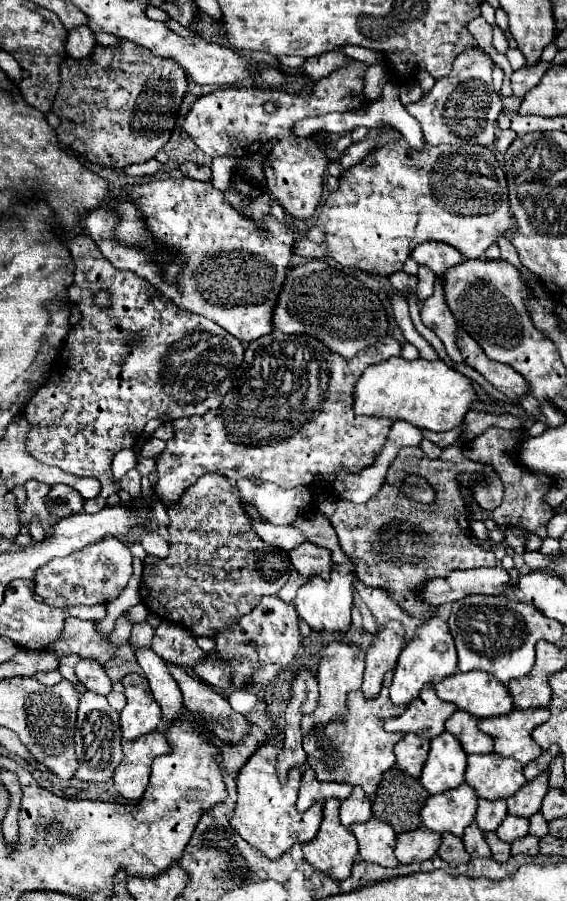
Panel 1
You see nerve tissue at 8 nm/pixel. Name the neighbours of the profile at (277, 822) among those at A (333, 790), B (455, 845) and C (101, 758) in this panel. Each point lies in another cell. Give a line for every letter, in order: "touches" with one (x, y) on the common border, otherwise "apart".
A: touches (297, 797)
B: apart
C: apart

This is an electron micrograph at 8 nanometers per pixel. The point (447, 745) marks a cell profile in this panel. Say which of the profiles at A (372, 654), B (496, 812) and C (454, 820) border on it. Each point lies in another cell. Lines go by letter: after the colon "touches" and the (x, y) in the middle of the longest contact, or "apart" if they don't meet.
A: apart
B: apart
C: touches (447, 790)

